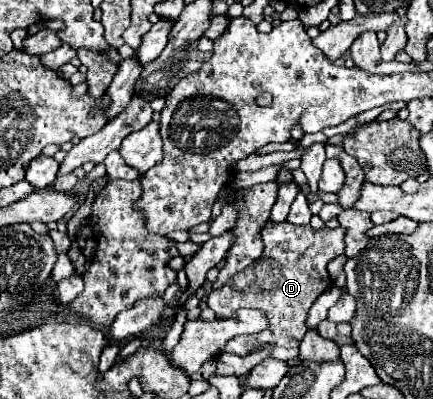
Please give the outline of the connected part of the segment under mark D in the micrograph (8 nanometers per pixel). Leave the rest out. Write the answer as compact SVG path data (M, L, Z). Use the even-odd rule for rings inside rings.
M267 221L261 229L261 239L265 243L263 255L257 261L253 261L247 269L231 277L227 285L223 285L217 291L211 291L211 295L207 297L207 305L217 313L217 317L229 317L241 307L263 309L269 317L269 327L263 333L235 337L231 343L227 343L227 353L245 357L263 347L265 343L279 347L299 347L307 333L305 317L309 307L325 289L333 285L327 266L336 256L344 254L343 237L343 227L316 230L310 225Z

